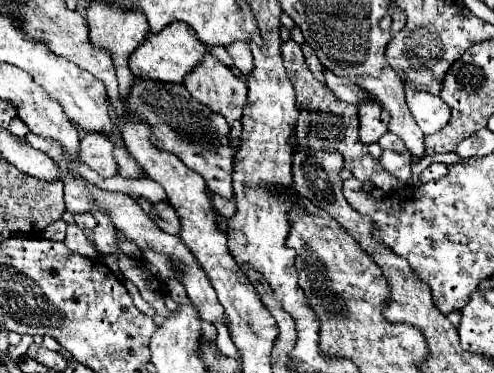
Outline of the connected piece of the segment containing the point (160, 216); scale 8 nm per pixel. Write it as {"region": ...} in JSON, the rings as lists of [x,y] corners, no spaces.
{"region":[[[155,203],[153,211],[155,211],[153,219],[159,225],[159,229],[163,229],[169,235],[177,235],[179,233],[181,223],[179,223],[179,217],[177,217],[175,209],[171,209],[169,203]]]}

